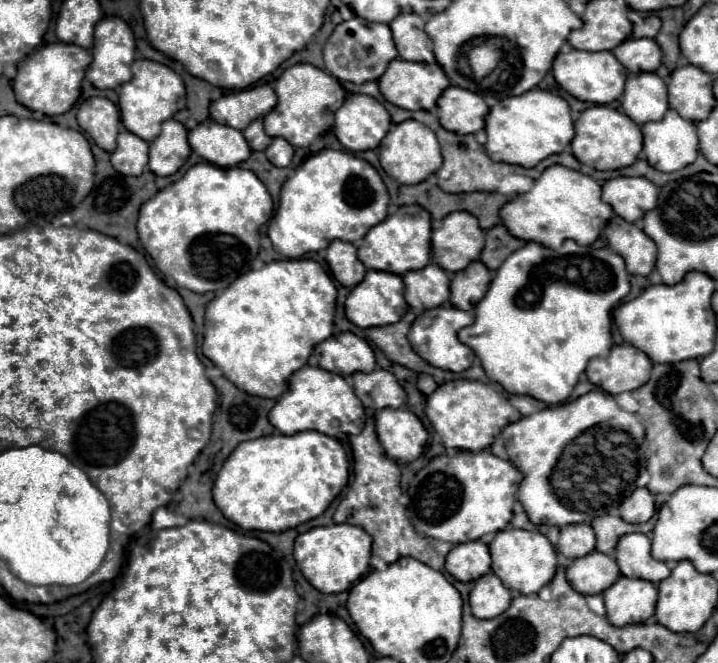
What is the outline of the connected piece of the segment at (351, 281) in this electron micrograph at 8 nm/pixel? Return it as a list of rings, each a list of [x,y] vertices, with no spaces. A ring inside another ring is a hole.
[[[333,241],[327,247],[327,265],[333,273],[333,277],[343,287],[355,287],[365,277],[365,267],[357,259],[357,249],[353,243],[345,241]]]

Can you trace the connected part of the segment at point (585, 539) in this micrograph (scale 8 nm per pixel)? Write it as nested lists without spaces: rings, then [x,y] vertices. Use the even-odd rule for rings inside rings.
[[[565,525],[561,527],[561,537],[557,543],[557,551],[565,557],[583,557],[595,549],[595,533],[591,525]]]

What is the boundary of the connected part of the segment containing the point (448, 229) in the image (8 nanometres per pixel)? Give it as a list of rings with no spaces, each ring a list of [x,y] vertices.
[[[467,211],[449,213],[431,237],[431,263],[445,271],[461,271],[479,259],[483,249],[483,231],[477,219]]]

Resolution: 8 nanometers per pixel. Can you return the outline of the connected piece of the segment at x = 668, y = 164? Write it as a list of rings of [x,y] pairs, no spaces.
[[[669,109],[661,121],[643,125],[641,131],[643,131],[643,153],[645,153],[645,159],[657,171],[667,171],[667,173],[679,171],[683,167],[687,167],[689,163],[693,163],[697,153],[699,153],[699,141],[697,141],[695,123],[679,117],[679,113],[675,113],[673,109]]]

